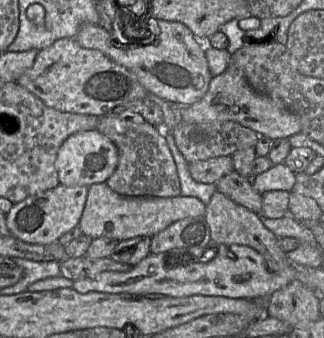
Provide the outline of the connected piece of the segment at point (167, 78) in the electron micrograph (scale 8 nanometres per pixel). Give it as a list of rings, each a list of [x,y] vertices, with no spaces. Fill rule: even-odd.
[[[146,20],[146,31],[155,36],[152,45],[129,43],[122,45],[111,38],[101,26],[83,24],[75,39],[84,48],[101,51],[113,62],[130,70],[140,84],[150,93],[172,103],[190,106],[199,101],[209,88],[212,75],[205,57],[205,44],[197,39],[183,23],[175,21]]]

